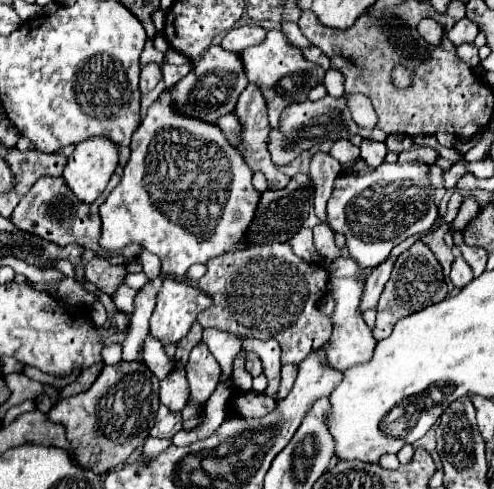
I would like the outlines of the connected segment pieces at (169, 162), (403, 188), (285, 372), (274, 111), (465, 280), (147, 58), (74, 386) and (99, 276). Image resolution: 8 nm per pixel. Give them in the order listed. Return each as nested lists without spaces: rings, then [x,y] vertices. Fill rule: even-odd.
[[[164,89],[160,97],[148,107],[146,117],[132,135],[130,159],[124,165],[124,175],[120,183],[100,205],[102,217],[100,247],[104,251],[116,253],[122,251],[128,243],[140,243],[144,249],[158,255],[162,263],[162,275],[158,279],[152,279],[135,298],[130,335],[122,343],[122,361],[140,359],[138,351],[144,345],[150,317],[156,307],[156,295],[164,283],[164,275],[168,273],[184,275],[194,263],[208,263],[210,259],[220,257],[228,251],[246,249],[246,235],[254,221],[260,195],[262,193],[256,191],[252,185],[252,169],[244,161],[242,153],[232,143],[228,143],[228,139],[214,123],[182,115],[174,105],[174,101],[170,99],[170,89]]]
[[[382,163],[372,173],[366,175],[340,175],[334,183],[332,197],[328,199],[328,223],[332,231],[346,235],[350,257],[354,257],[360,263],[360,267],[380,265],[388,257],[394,245],[402,243],[412,235],[432,229],[436,219],[438,219],[438,207],[434,203],[434,187],[426,177],[424,163],[404,163],[404,165]]]
[[[282,365],[282,383],[280,383],[278,399],[284,399],[290,393],[294,379],[296,379],[296,373],[298,373],[298,365]]]
[[[272,29],[266,35],[264,43],[242,51],[242,63],[246,67],[248,81],[254,81],[258,83],[258,87],[264,87],[264,95],[268,103],[268,117],[274,129],[280,127],[278,123],[280,123],[280,113],[284,111],[284,107],[296,101],[306,101],[308,93],[324,81],[324,73],[326,73],[318,63],[308,61],[302,49],[292,45],[282,29]]]
[[[456,257],[454,263],[452,263],[452,273],[450,273],[450,279],[454,283],[454,287],[466,287],[472,279],[474,279],[474,273],[472,273],[472,267],[464,261],[464,257]]]
[[[150,39],[146,41],[146,47],[144,47],[142,55],[140,55],[140,67],[148,65],[148,63],[158,63],[158,65],[164,63],[164,53],[156,51],[156,49],[152,47],[152,41],[150,41]]]
[[[94,365],[94,367],[86,369],[86,371],[82,371],[70,385],[66,385],[60,391],[60,397],[72,397],[72,395],[76,395],[80,391],[86,391],[94,383],[94,379],[100,375],[100,371],[102,371],[102,365]]]
[[[94,257],[88,261],[88,265],[84,265],[84,279],[92,281],[100,291],[108,295],[110,291],[114,291],[114,287],[118,287],[118,283],[124,281],[124,275],[126,275],[124,265],[112,265],[100,257]]]

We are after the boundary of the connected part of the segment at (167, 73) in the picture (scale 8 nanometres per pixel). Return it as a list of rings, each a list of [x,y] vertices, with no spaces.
[[[188,63],[186,65],[162,65],[162,77],[166,87],[174,87],[178,81],[182,81],[188,75]]]

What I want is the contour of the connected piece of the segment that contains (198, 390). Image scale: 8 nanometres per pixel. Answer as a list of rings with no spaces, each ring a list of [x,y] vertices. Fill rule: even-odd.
[[[204,343],[192,349],[184,369],[186,369],[188,385],[190,385],[188,405],[202,407],[208,401],[208,397],[216,391],[218,383],[222,381],[222,369]]]

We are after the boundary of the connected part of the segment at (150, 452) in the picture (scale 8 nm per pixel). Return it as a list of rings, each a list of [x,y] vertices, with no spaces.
[[[148,437],[146,445],[142,449],[142,457],[146,457],[146,461],[154,459],[158,453],[162,453],[164,449],[168,449],[172,445],[172,439],[160,439],[160,437]]]

